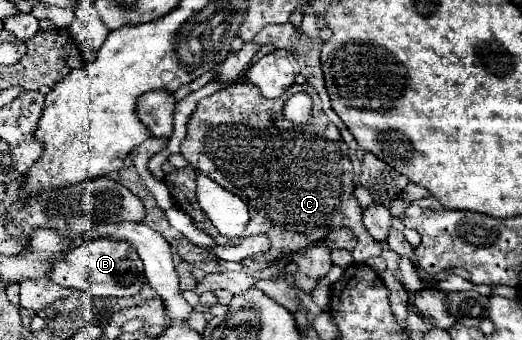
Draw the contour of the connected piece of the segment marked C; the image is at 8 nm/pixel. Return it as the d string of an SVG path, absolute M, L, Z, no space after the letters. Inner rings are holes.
M238 82L208 98L202 98L188 122L188 136L180 148L190 168L182 168L166 176L166 186L174 198L176 208L182 208L198 226L206 228L216 242L234 242L220 238L208 216L196 202L196 170L216 180L222 188L244 198L250 210L250 224L246 236L266 234L272 246L294 252L308 244L322 240L328 232L346 226L354 230L358 244L354 248L354 262L366 262L380 256L380 242L374 242L362 224L362 208L354 196L354 172L348 158L340 130L326 118L318 92L308 82L292 84L282 98L268 100L254 84ZM292 92L308 92L316 102L314 122L296 126L282 116L282 104Z

